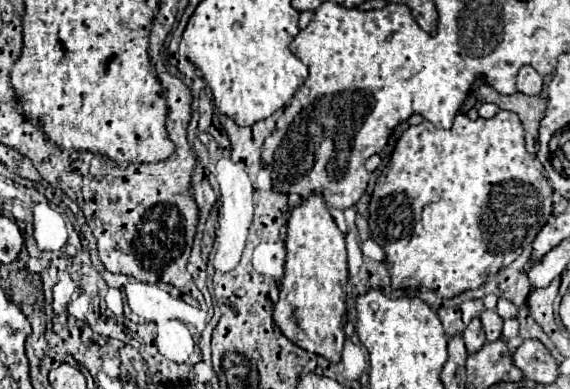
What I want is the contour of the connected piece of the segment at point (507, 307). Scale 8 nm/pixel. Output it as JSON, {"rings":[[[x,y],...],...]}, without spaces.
{"rings":[[[500,298],[500,300],[498,300],[496,312],[498,312],[498,316],[504,318],[504,320],[508,320],[508,318],[518,318],[518,308],[516,308],[510,300],[506,300],[506,298]]]}

